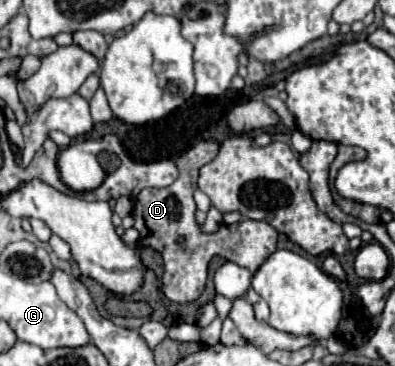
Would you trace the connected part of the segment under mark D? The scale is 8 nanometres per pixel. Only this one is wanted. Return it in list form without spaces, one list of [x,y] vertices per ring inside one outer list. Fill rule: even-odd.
[[[199,141],[185,155],[175,159],[179,163],[179,177],[173,185],[163,189],[143,189],[135,197],[133,219],[135,229],[139,231],[139,245],[151,247],[163,257],[163,277],[161,293],[173,303],[191,303],[195,301],[207,281],[207,265],[211,257],[221,255],[227,261],[233,261],[251,273],[255,273],[261,263],[277,249],[277,231],[267,221],[241,219],[233,225],[221,225],[215,233],[205,233],[195,221],[195,201],[193,191],[197,183],[197,163],[209,163],[217,155],[219,145],[215,141]],[[195,167],[195,169],[193,169]],[[185,237],[185,245],[177,245],[177,239]]]

